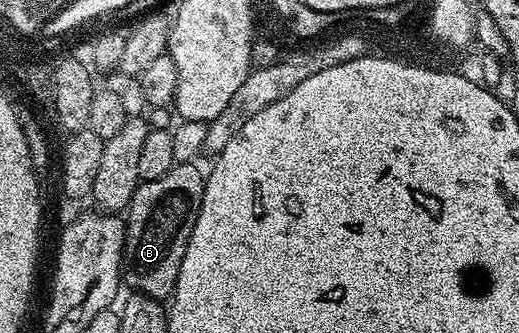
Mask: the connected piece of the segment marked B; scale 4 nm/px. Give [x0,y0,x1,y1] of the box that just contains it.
[121,163,206,302]

